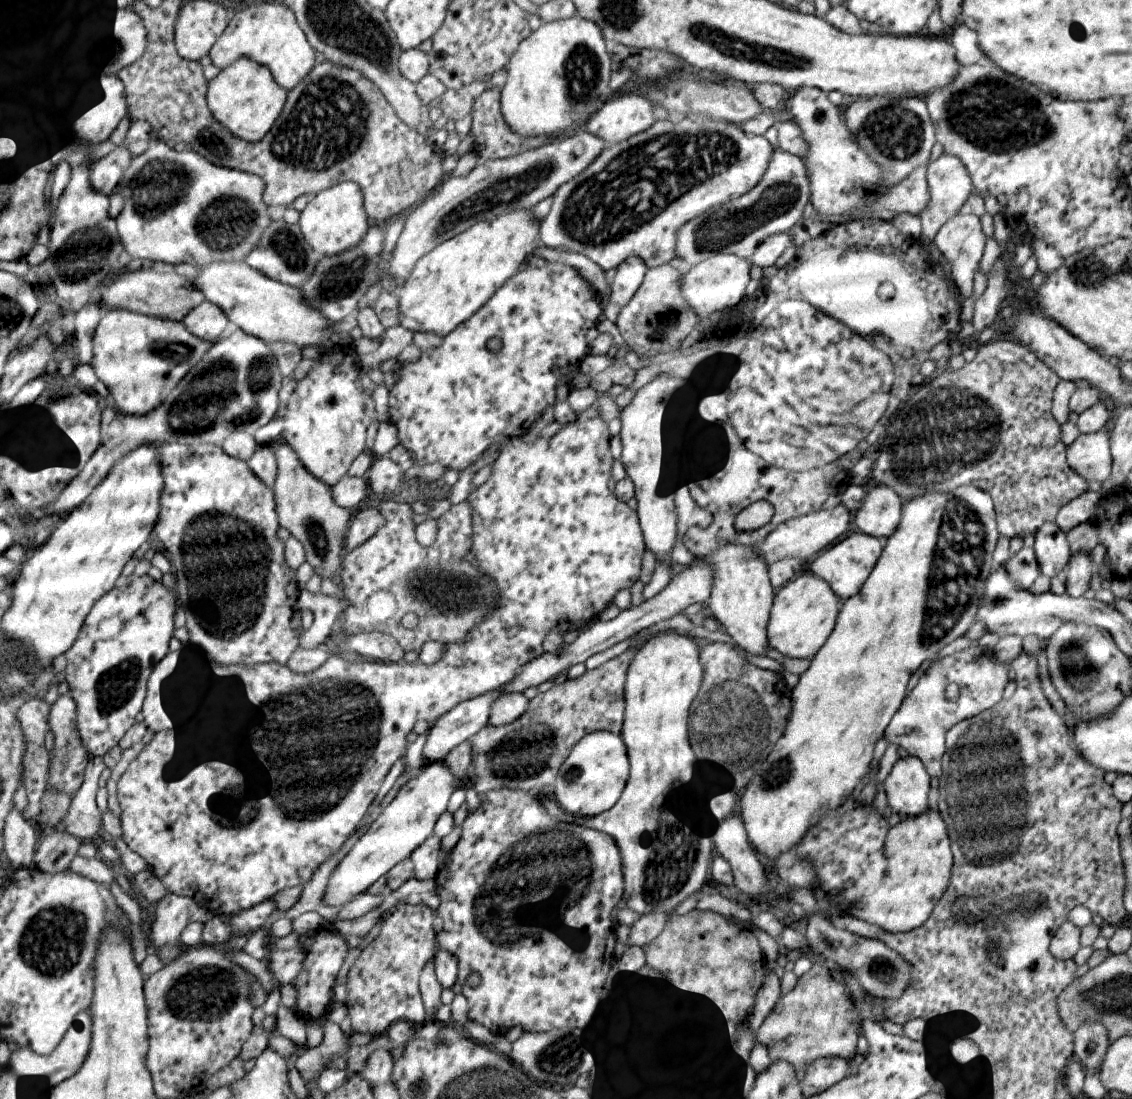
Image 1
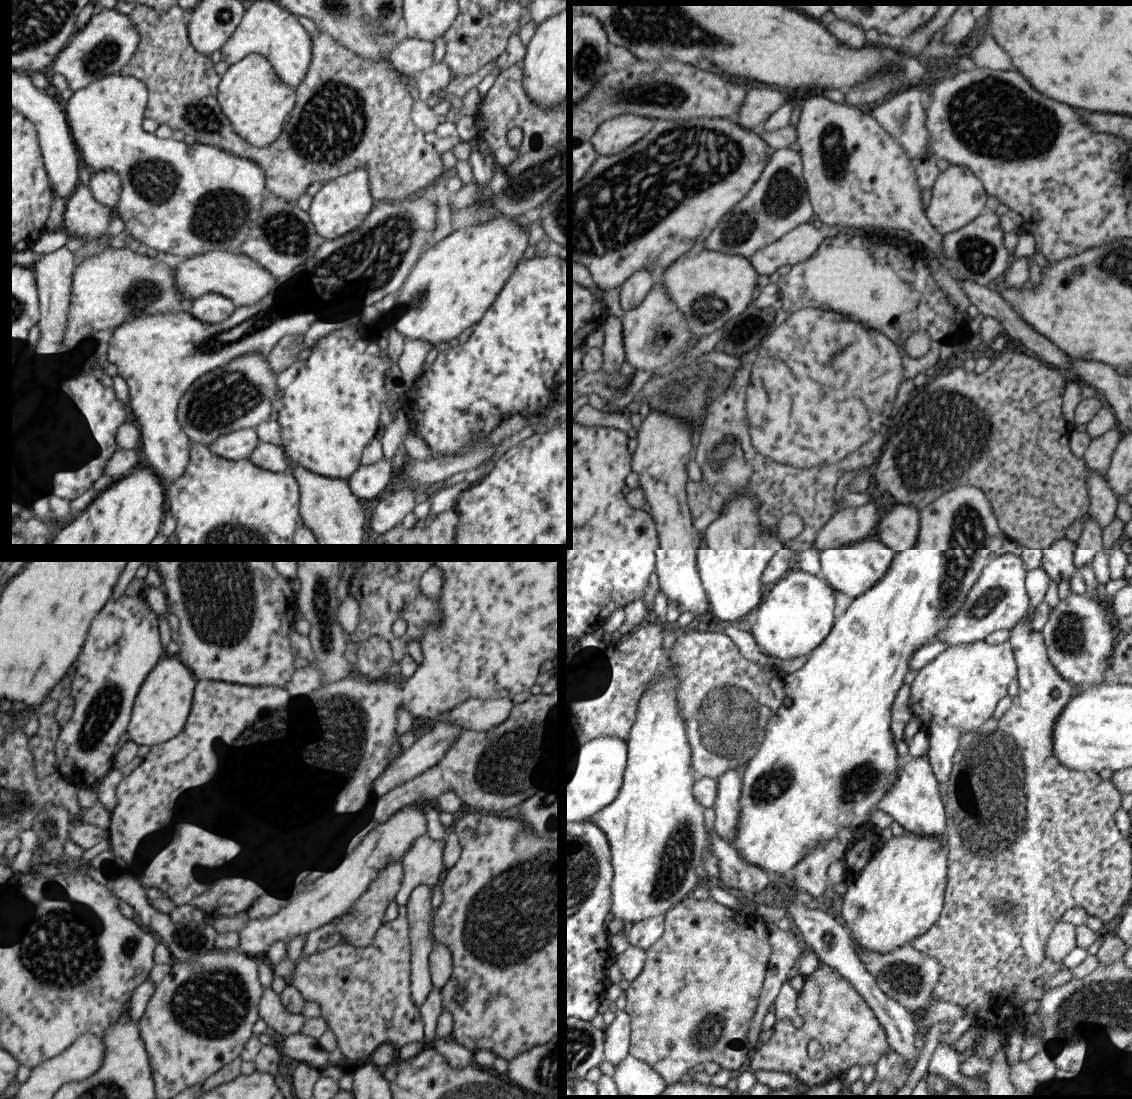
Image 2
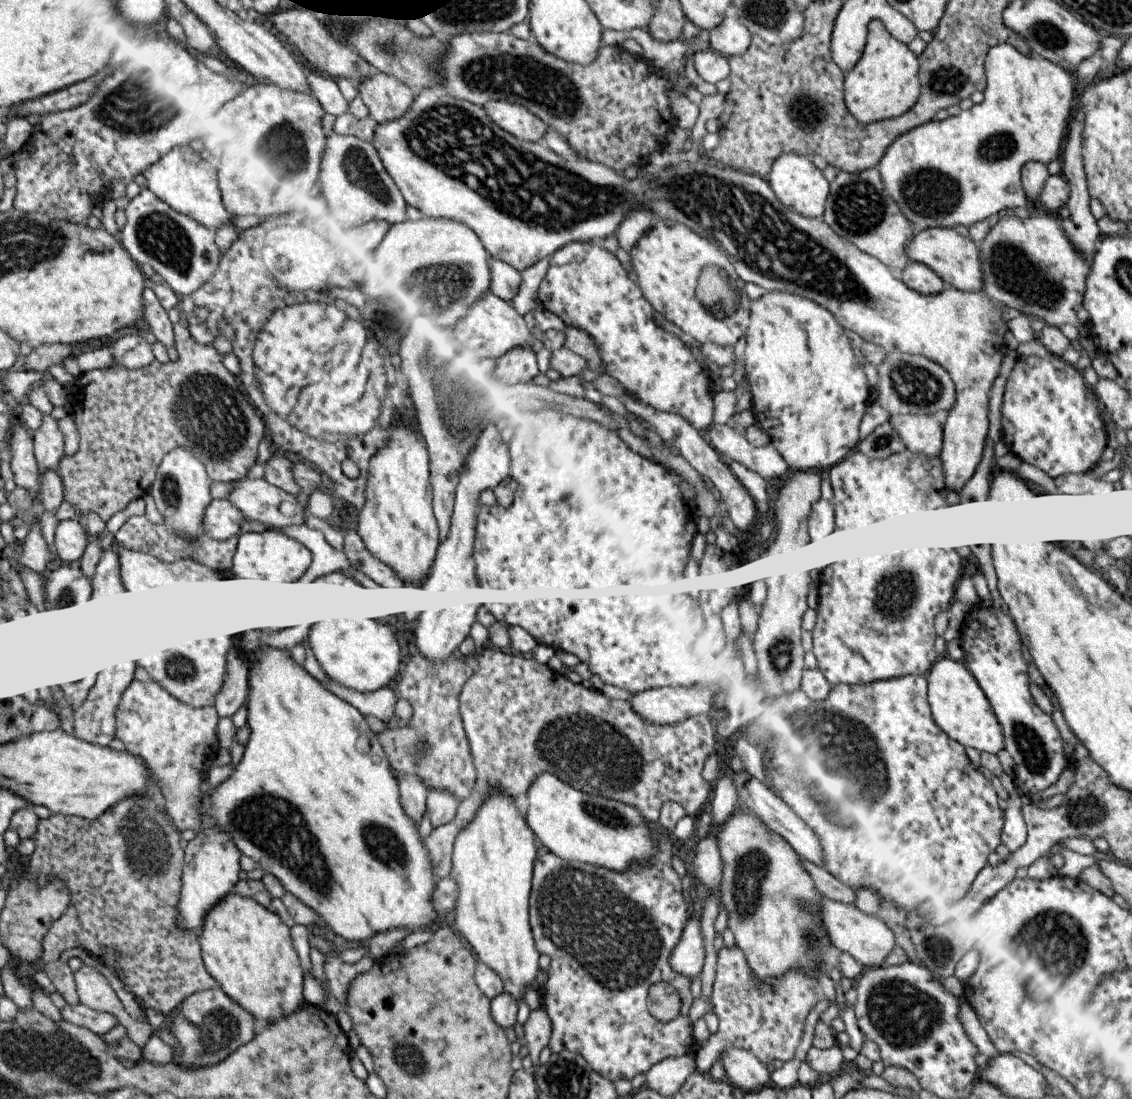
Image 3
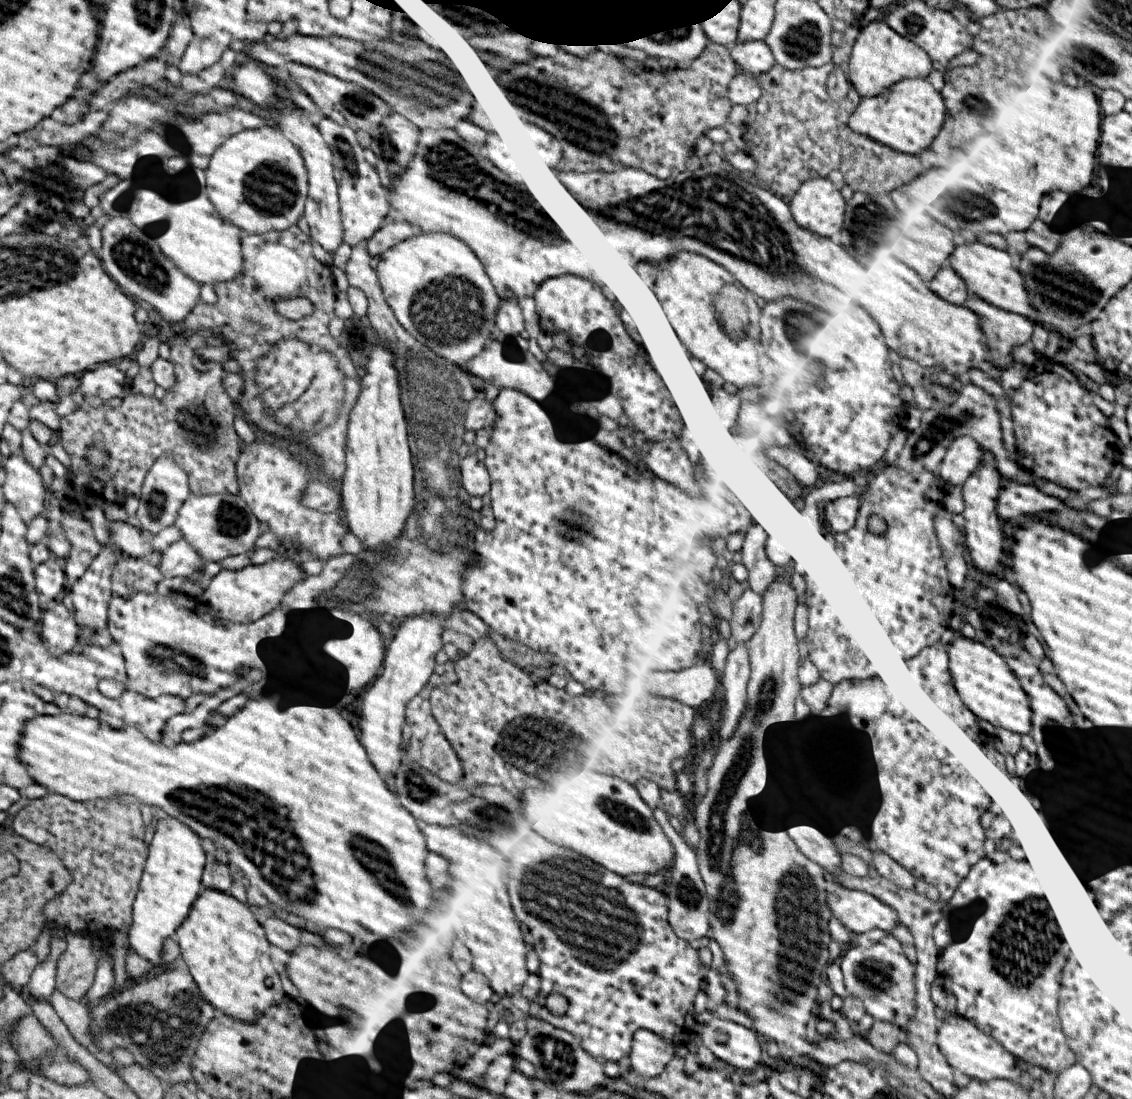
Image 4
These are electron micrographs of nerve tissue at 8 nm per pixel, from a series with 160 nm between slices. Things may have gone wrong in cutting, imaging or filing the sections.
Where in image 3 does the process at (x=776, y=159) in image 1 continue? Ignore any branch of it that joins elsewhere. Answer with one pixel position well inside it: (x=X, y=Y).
(x=352, y=176)

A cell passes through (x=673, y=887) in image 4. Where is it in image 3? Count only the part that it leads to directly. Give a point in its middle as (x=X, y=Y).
(x=688, y=958)

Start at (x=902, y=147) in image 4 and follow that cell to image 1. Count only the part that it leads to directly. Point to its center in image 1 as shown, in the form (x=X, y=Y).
(x=243, y=98)

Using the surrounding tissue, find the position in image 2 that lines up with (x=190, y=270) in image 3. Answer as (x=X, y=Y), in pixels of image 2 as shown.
(x=952, y=287)

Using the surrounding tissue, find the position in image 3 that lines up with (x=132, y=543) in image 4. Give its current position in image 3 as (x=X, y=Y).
(x=150, y=507)

